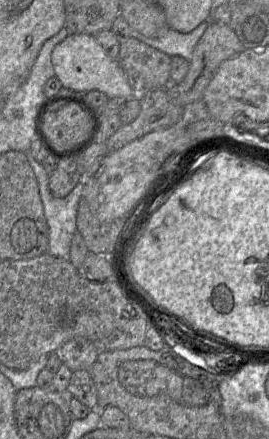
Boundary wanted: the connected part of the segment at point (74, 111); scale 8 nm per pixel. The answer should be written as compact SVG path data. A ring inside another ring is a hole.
M68 104L59 109L48 107L38 123L41 137L54 152L61 153L85 140L91 129L91 120L77 104Z

